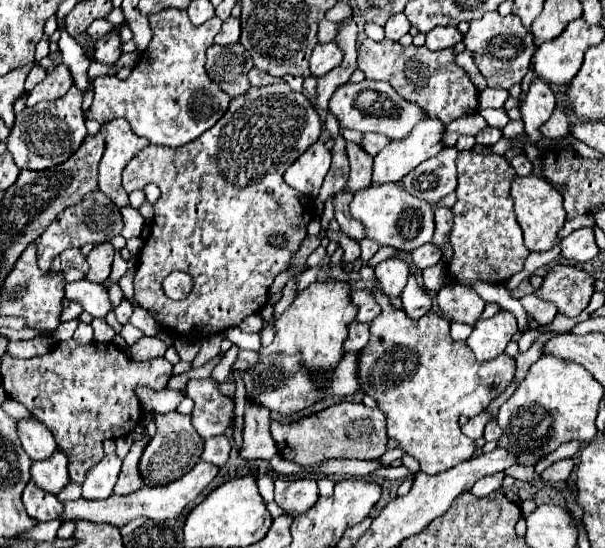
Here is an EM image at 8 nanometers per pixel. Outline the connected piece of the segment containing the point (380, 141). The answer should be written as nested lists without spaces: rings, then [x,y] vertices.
[[[364,134],[364,138],[362,138],[360,144],[362,144],[362,148],[364,148],[368,154],[376,156],[384,146],[390,144],[390,138],[386,138],[386,136],[382,136],[382,134]]]

